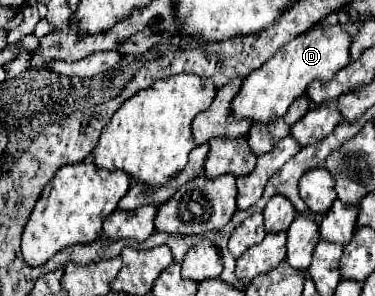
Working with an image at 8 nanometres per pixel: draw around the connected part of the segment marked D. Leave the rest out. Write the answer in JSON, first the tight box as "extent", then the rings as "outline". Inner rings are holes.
{"extent":[233,24,351,122],"outline":[[[317,24],[301,36],[295,36],[291,42],[281,46],[271,60],[245,78],[233,100],[233,116],[237,120],[247,118],[253,122],[273,122],[285,116],[291,102],[299,98],[315,78],[331,80],[331,76],[349,64],[349,48],[351,40],[341,24]]]}

